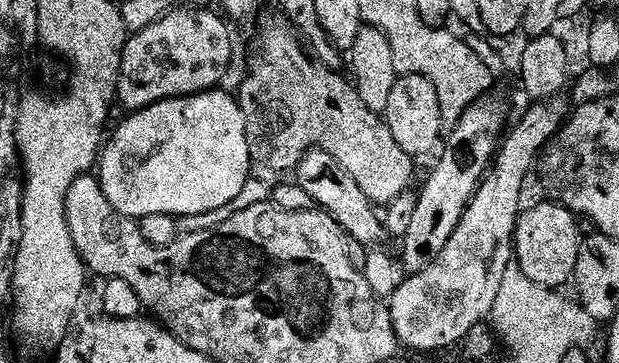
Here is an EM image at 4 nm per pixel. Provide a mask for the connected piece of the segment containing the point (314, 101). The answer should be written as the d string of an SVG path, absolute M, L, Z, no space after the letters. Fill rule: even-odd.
M283 19L268 20L261 26L260 56L253 58L252 69L238 91L242 115L246 117L246 146L250 146L252 155L252 176L269 186L285 183L284 172L295 173L300 157L305 152L319 149L330 154L330 158L334 158L334 162L342 166L342 170L346 170L354 182L358 182L362 194L366 194L373 204L393 204L411 189L408 187L412 184L413 157L408 156L398 142L394 142L394 134L390 134L381 113L372 112L366 102L358 98L355 83L348 81L347 84L339 71L328 68L319 59L307 54L305 45Z

